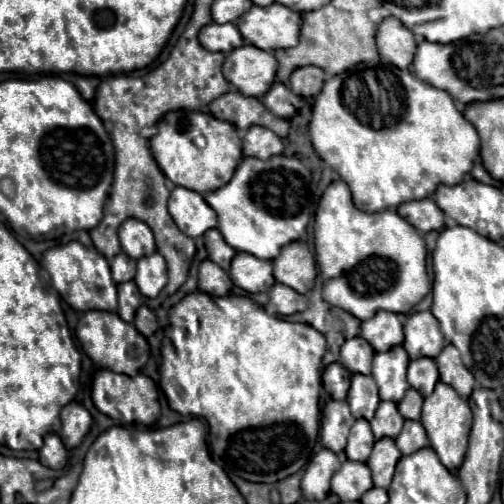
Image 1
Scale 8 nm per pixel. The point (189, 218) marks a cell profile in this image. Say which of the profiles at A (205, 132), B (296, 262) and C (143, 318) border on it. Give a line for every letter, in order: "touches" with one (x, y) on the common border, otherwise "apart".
A: touches (188, 188)
B: apart
C: apart

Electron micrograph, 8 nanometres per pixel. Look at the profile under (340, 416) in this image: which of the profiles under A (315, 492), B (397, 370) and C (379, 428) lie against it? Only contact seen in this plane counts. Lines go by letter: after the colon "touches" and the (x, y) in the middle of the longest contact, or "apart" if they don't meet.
A: touches (332, 450)
B: apart
C: apart

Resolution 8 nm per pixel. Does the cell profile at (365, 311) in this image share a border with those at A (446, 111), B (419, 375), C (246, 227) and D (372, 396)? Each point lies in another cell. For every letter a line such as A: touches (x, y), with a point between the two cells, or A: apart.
A: touches (356, 205)
B: apart
C: touches (313, 212)
D: apart

